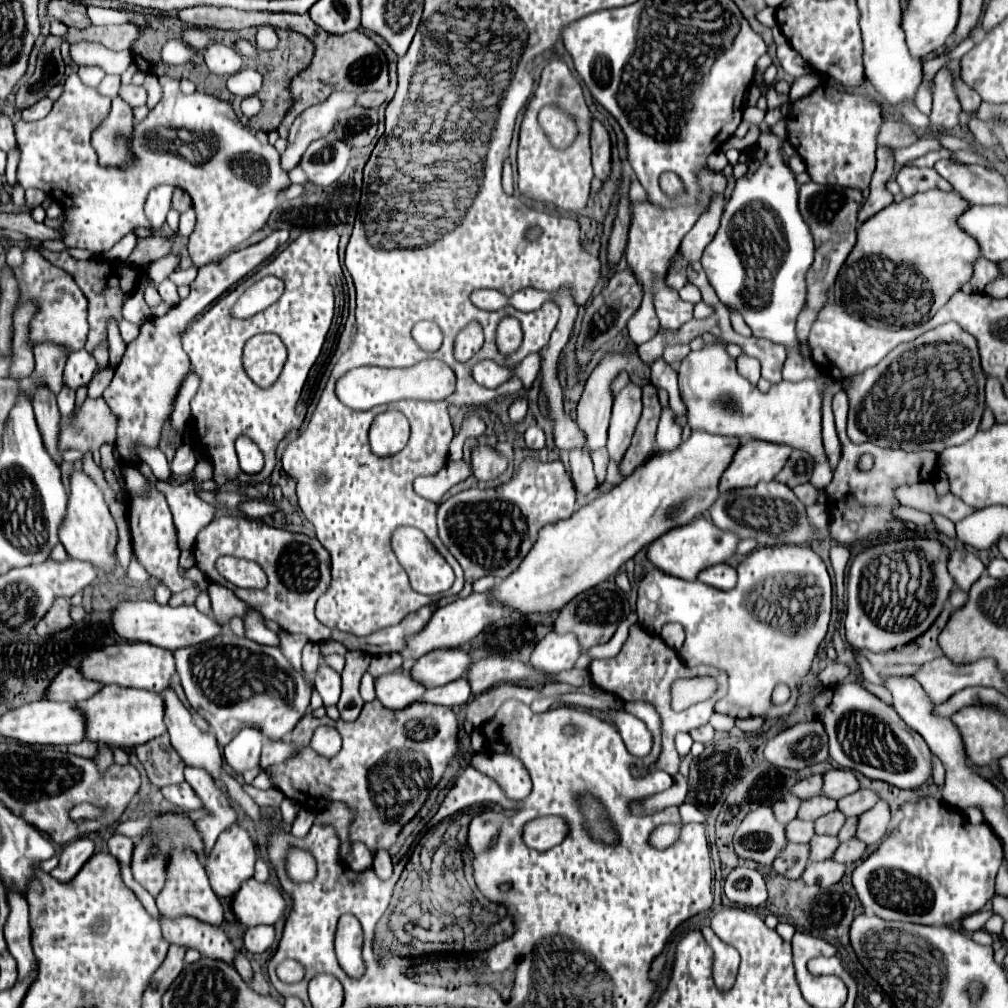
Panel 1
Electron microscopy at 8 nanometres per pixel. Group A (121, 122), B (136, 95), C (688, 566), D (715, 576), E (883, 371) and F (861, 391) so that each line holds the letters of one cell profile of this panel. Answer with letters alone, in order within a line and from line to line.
A
B
C
D
E F

